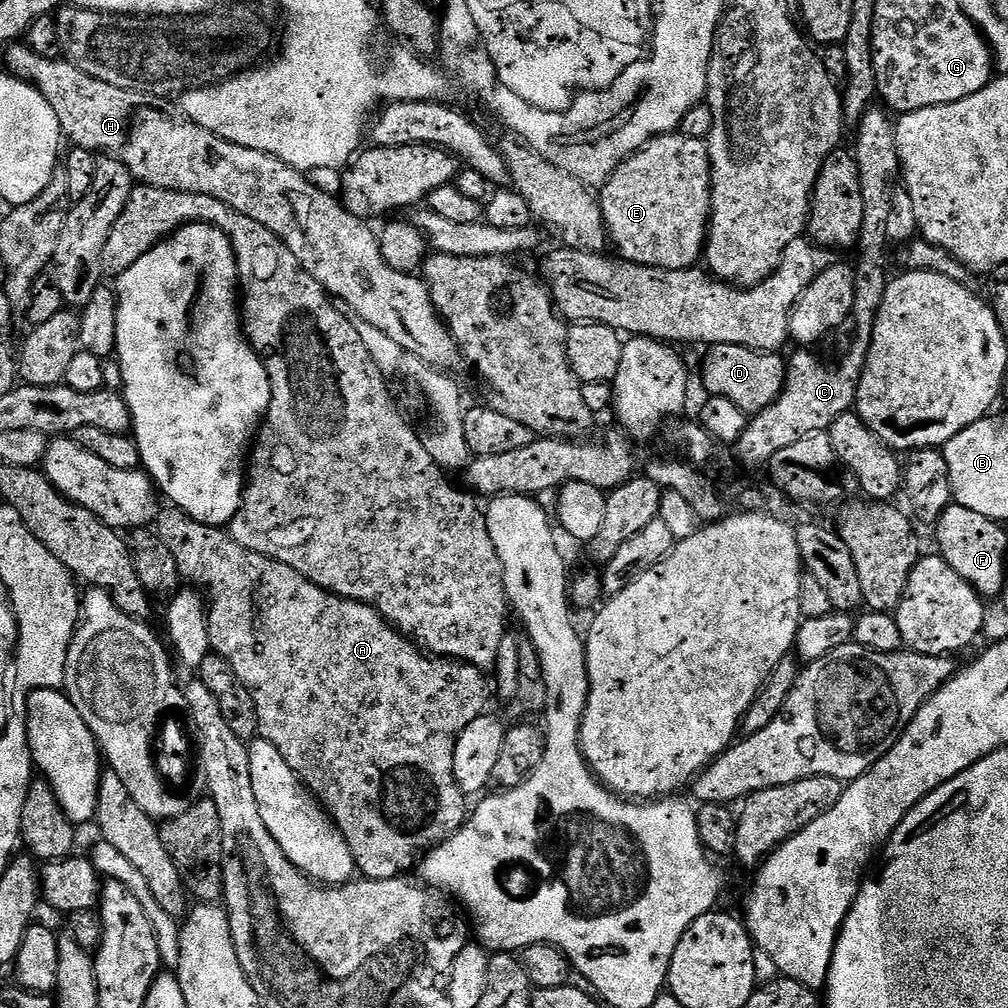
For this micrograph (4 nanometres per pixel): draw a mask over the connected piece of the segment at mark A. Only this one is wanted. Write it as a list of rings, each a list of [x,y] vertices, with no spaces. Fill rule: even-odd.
[[[168,506],[165,512],[163,509],[154,521],[154,531],[158,538],[162,538],[162,542],[166,542],[166,546],[170,546],[170,554],[174,554],[174,562],[178,562],[181,577],[206,594],[210,601],[207,609],[212,652],[226,658],[226,662],[234,666],[234,674],[242,678],[246,690],[250,690],[254,706],[258,710],[259,735],[278,746],[278,754],[286,758],[286,766],[294,770],[304,787],[320,801],[324,811],[331,816],[336,829],[346,838],[350,854],[354,854],[357,873],[366,880],[395,880],[411,873],[408,871],[417,867],[421,853],[449,840],[470,815],[470,804],[464,801],[467,800],[466,793],[454,778],[454,750],[456,739],[462,734],[462,730],[466,730],[466,726],[470,726],[474,718],[485,715],[488,692],[490,696],[489,677],[487,680],[484,677],[487,675],[481,669],[473,664],[466,664],[463,660],[433,658],[389,624],[377,608],[322,590],[317,584],[298,574],[298,570],[266,558],[254,550],[246,550],[246,546],[238,546],[238,542],[234,542],[234,538],[223,527],[215,528],[192,520],[181,508]]]

